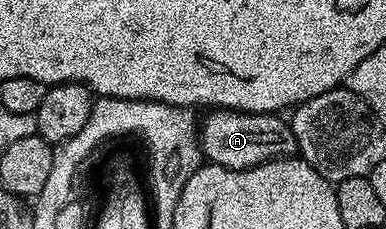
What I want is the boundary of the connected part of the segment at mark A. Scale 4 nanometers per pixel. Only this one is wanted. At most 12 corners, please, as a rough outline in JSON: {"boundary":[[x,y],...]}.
{"boundary":[[210,110],[198,143],[232,170],[290,158],[298,143],[272,112]]}

